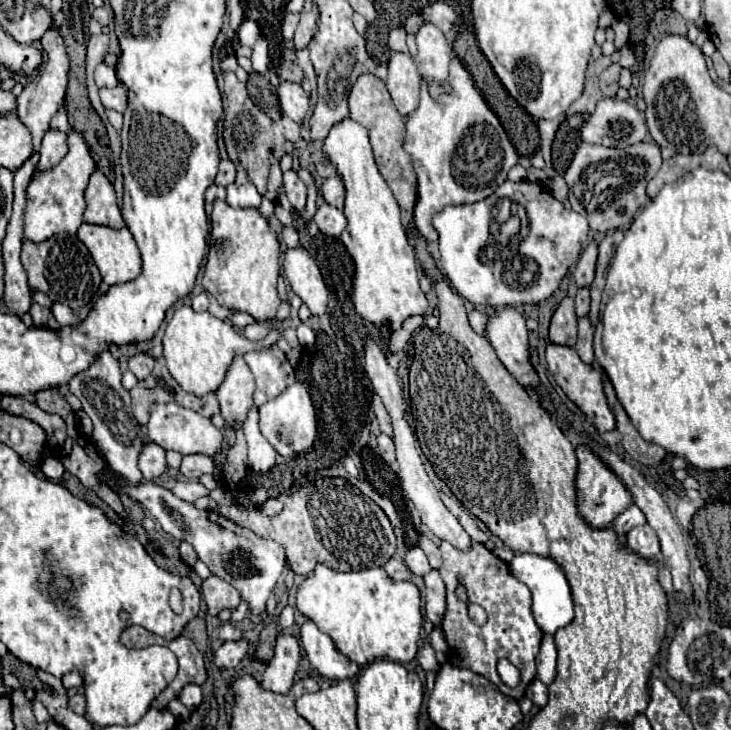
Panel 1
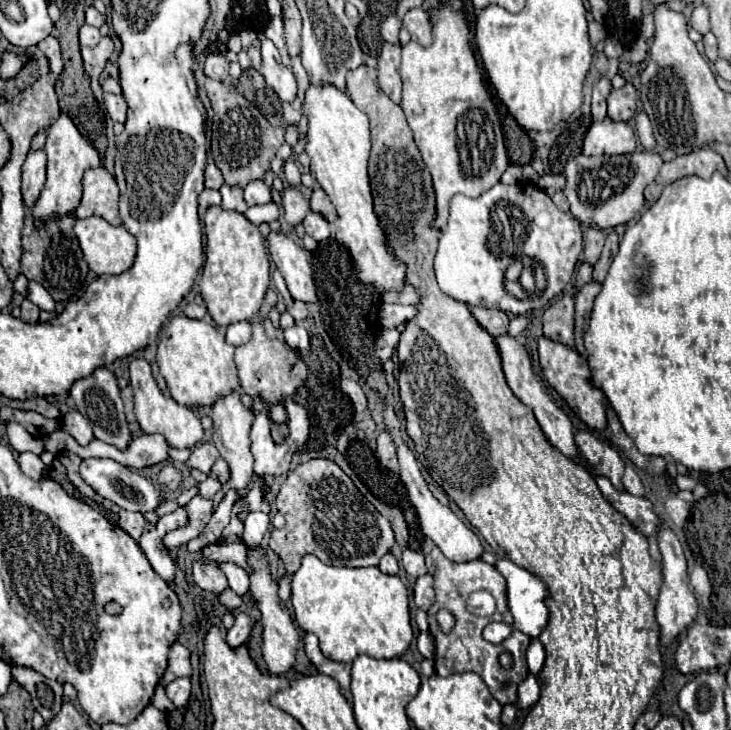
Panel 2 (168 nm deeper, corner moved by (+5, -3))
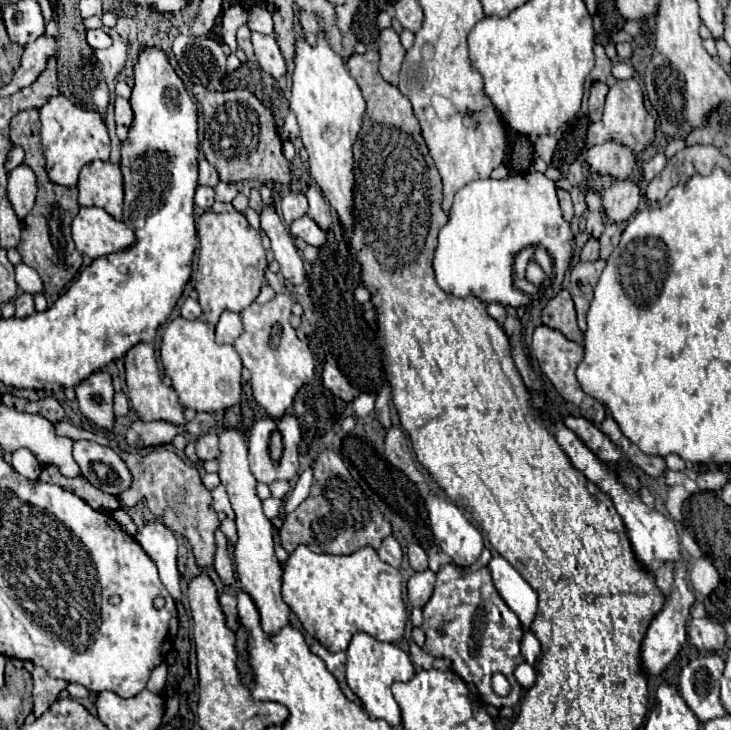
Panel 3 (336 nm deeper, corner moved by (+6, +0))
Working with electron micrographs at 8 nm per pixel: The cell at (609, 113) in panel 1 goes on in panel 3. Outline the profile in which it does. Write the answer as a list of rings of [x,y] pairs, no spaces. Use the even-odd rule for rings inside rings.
[[[606,142],[602,146],[590,148],[588,164],[596,168],[600,176],[612,176],[616,180],[626,180],[634,174],[634,158],[630,148],[616,142]]]

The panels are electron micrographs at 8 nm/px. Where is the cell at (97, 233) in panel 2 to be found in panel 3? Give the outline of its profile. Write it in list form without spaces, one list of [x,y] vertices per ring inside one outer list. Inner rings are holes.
[[[80,208],[72,220],[72,240],[80,254],[100,258],[134,244],[134,232],[102,208]]]

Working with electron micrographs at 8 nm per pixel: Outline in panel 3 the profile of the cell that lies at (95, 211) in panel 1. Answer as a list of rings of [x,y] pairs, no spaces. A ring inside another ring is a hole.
[[[94,160],[86,164],[78,180],[80,206],[98,206],[106,210],[112,218],[122,220],[122,172],[118,164]]]

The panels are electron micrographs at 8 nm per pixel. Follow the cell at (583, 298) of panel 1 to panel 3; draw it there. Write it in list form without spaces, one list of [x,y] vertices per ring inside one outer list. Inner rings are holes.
[[[590,238],[584,248],[582,248],[582,256],[580,260],[586,260],[586,262],[594,262],[598,258],[598,250],[600,250],[600,244],[596,238]]]

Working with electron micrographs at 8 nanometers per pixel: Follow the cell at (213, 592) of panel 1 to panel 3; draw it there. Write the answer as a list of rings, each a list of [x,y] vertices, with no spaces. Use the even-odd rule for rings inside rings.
[[[100,436],[98,442],[104,446],[112,446],[120,454],[120,458],[128,466],[128,470],[132,472],[130,488],[120,492],[120,496],[118,496],[120,504],[124,504],[124,508],[128,508],[128,506],[138,504],[138,500],[146,500],[146,504],[154,516],[160,516],[170,530],[180,532],[182,536],[186,536],[190,540],[198,566],[208,570],[214,564],[214,550],[216,550],[214,532],[220,526],[220,520],[218,520],[216,512],[212,510],[212,494],[208,488],[204,488],[198,466],[182,460],[176,452],[166,450],[166,448],[154,448],[148,454],[140,454],[136,450],[120,448],[118,440],[108,440],[108,438]]]

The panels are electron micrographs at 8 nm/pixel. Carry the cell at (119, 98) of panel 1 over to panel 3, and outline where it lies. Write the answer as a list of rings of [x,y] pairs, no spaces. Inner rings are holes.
[[[118,96],[114,106],[116,106],[116,124],[130,126],[132,124],[132,108],[130,108],[130,102]]]

